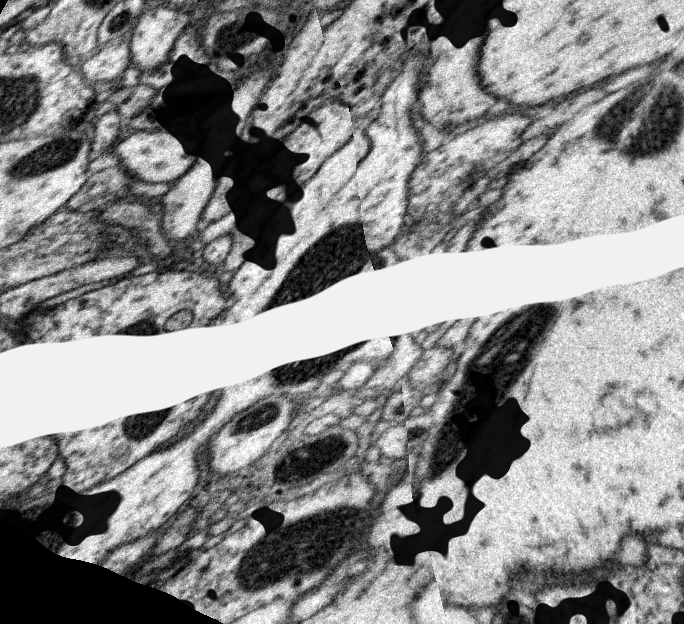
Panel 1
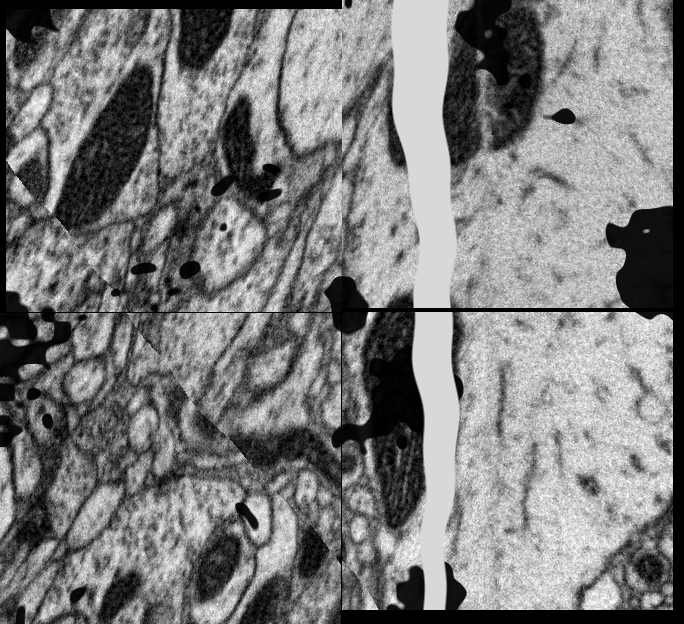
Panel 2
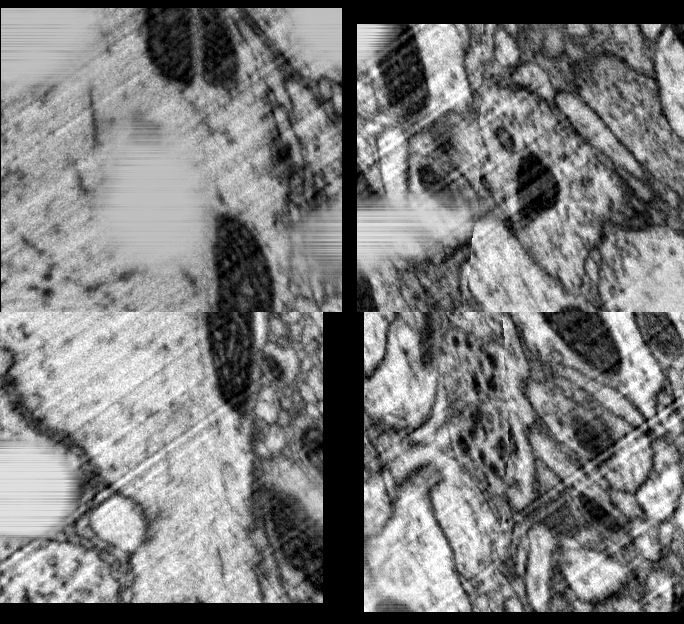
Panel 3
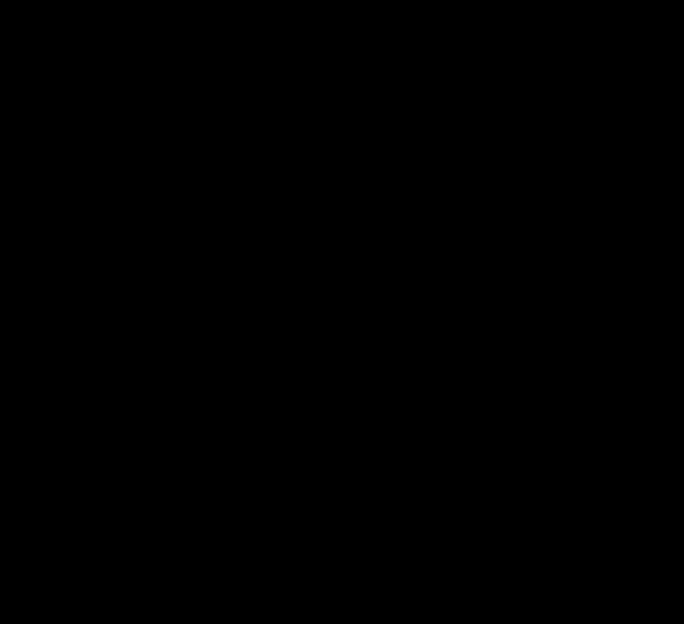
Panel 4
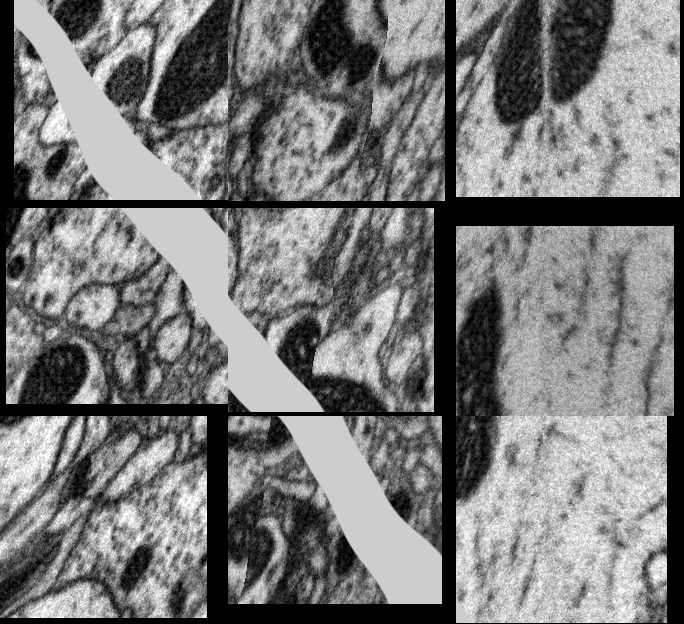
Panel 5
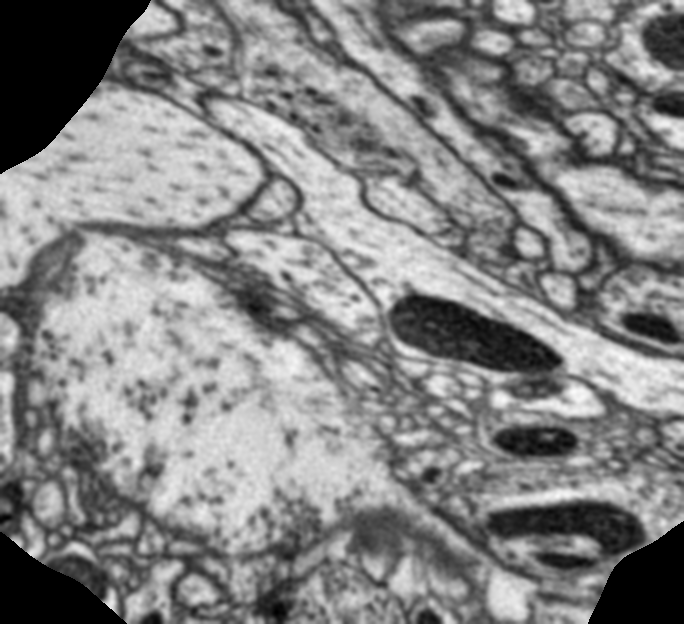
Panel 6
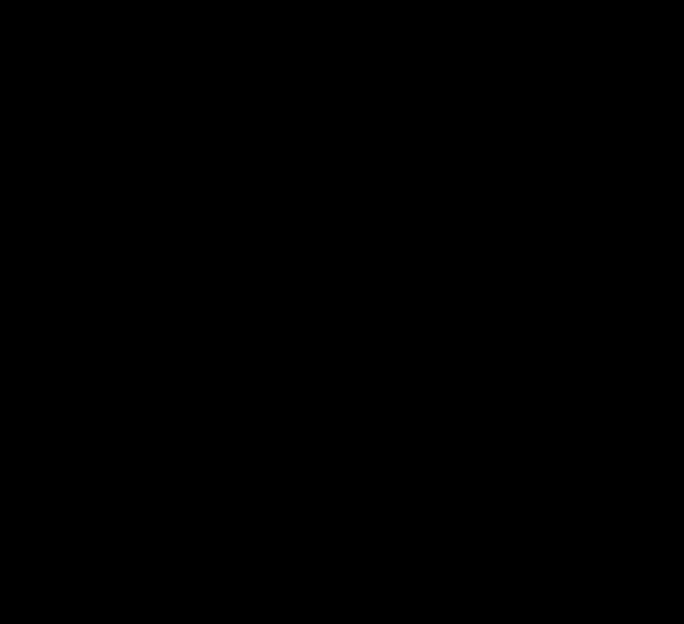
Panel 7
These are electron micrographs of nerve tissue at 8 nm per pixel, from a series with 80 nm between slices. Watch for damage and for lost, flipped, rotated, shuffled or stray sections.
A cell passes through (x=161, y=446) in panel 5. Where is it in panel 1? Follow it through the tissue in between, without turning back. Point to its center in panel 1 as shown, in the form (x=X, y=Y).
(x=20, y=299)

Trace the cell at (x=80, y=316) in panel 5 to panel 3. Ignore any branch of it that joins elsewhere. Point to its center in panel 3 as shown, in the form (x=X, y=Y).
(x=659, y=498)

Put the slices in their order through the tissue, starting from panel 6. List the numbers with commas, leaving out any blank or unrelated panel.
6, 1, 3, 2, 5

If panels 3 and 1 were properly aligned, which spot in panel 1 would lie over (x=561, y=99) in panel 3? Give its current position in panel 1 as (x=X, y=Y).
(x=137, y=262)

